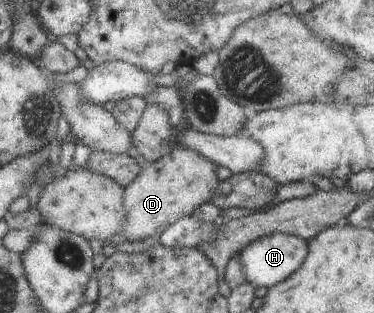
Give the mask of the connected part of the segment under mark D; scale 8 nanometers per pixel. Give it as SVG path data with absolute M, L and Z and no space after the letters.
M180 145L175 148L174 152L165 156L156 163L147 163L144 173L127 188L126 207L128 208L128 224L120 233L125 235L127 242L143 240L149 236L161 236L170 226L179 222L185 217L191 217L203 204L212 202L216 190L222 183L217 176L216 162L207 158L199 151L193 150L187 145Z

